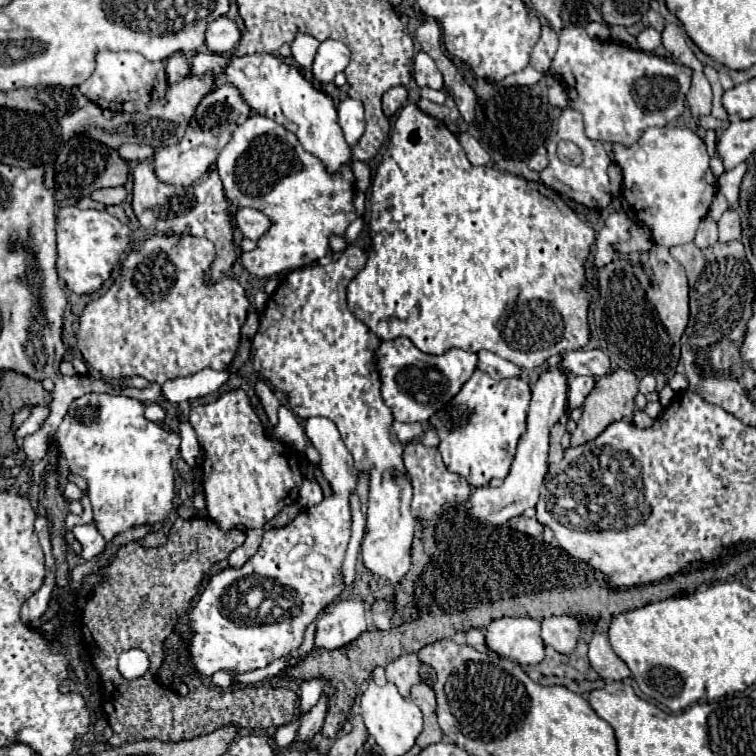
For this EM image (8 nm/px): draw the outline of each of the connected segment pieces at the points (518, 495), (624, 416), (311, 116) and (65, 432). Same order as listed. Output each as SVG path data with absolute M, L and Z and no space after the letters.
M562 354L548 358L546 364L548 364L548 368L538 376L538 380L532 388L528 426L526 426L524 436L518 442L518 450L516 450L516 458L512 462L510 474L504 478L502 486L482 486L482 488L474 488L474 492L470 494L470 504L472 504L470 510L482 522L502 526L504 522L508 522L514 516L520 516L526 508L536 506L536 502L538 502L540 488L544 484L544 476L548 470L548 462L546 462L546 458L548 458L548 432L558 422L558 418L564 414L566 402L568 402L566 400L568 374L566 374L566 368L562 366Z
M614 370L612 374L600 378L594 386L594 390L588 394L584 408L582 408L582 418L578 422L578 428L572 434L572 446L580 446L586 444L590 440L594 440L596 436L600 436L612 422L616 420L628 420L632 418L634 412L634 398L638 394L638 378L634 372L626 372L626 370Z
M198 52L194 56L188 56L188 60L192 64L192 74L200 76L214 72L218 74L216 86L222 86L226 82L234 84L240 90L242 98L246 98L254 114L268 116L274 122L282 124L292 134L296 134L304 150L314 154L330 174L340 174L344 166L350 166L352 150L344 140L342 128L338 126L338 116L332 98L320 92L318 88L314 88L294 66L288 66L284 60L274 58L272 54L252 54L252 56L234 58L234 56Z
M86 394L82 398L76 398L56 432L56 444L68 470L80 474L86 480L94 510L94 522L106 542L112 542L118 534L130 530L132 526L148 524L150 532L162 530L168 514L174 508L172 502L176 490L172 460L180 450L180 436L176 432L166 432L154 422L146 420L142 402L110 394Z

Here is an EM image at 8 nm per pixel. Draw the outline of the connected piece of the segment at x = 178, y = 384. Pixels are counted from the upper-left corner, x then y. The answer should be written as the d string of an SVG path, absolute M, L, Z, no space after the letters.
M204 368L190 378L176 378L172 382L166 382L162 390L166 400L179 404L218 392L226 380L228 380L228 372Z

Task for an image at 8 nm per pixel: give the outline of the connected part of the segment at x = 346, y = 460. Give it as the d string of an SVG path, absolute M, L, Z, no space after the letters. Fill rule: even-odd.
M308 418L304 430L314 448L320 452L320 470L334 494L324 498L318 506L304 508L300 516L294 518L288 526L270 528L268 532L264 532L258 554L254 554L242 568L226 568L220 574L212 576L210 584L204 588L196 606L190 612L190 622L194 630L190 656L196 672L204 676L212 676L218 670L250 672L266 668L276 658L288 656L292 650L300 648L300 644L304 642L304 630L318 616L318 612L334 598L338 598L344 590L340 568L346 544L350 540L350 494L356 490L358 470L354 468L352 454L344 446L340 432L332 420ZM246 576L276 580L278 586L292 590L296 606L294 610L290 610L290 618L274 620L270 624L256 624L248 622L248 618L238 616L234 610L234 606L238 604L238 596L230 596L230 586Z

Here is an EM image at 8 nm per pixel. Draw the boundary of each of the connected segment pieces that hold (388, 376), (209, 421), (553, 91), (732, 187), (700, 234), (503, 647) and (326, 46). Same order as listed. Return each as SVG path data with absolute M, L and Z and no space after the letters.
M396 338L380 344L376 368L382 380L382 398L392 410L394 420L428 422L440 406L446 406L460 392L460 386L468 382L478 366L474 352L450 348L442 356L432 356L420 352L408 338Z
M244 390L222 394L206 406L194 406L188 420L202 448L206 510L220 528L232 530L238 524L262 528L286 504L296 502L302 484L298 462L282 442L266 438L260 418L252 410Z
M554 82L548 88L548 100L550 100L552 106L558 106L558 108L566 108L568 106L568 94L566 94L566 90L558 82Z
M740 164L738 168L730 170L730 172L724 172L720 178L718 178L718 190L726 196L726 200L730 204L734 204L738 200L738 186L742 182L742 176L746 172L746 164Z
M706 216L706 218L702 218L702 222L700 222L700 226L698 226L694 244L696 244L700 250L704 250L704 248L708 248L708 246L714 246L716 242L718 242L716 222L714 222L710 216Z
M500 618L486 628L486 646L522 666L544 660L544 642L540 638L540 620Z
M326 40L318 46L312 74L320 84L334 82L334 76L342 72L350 62L350 50L338 40Z

